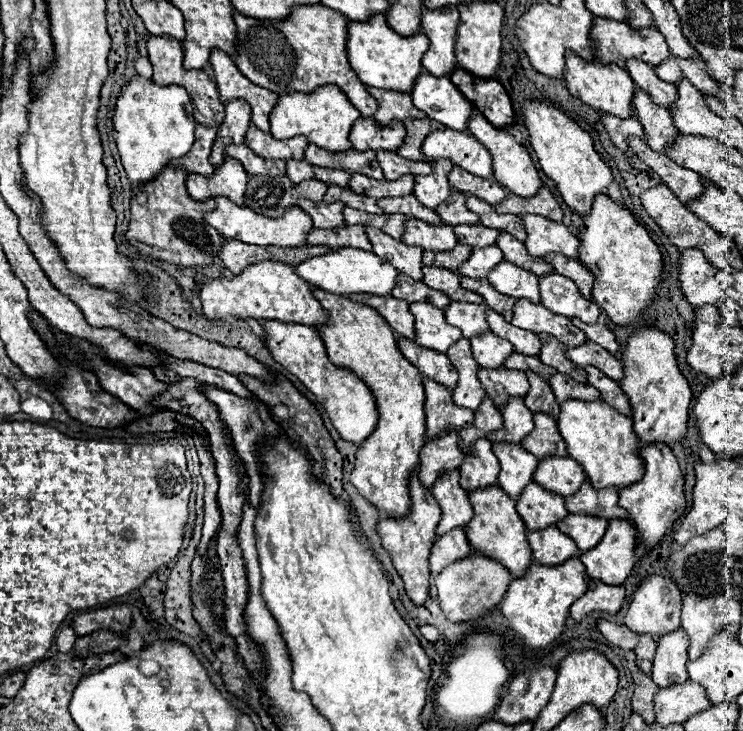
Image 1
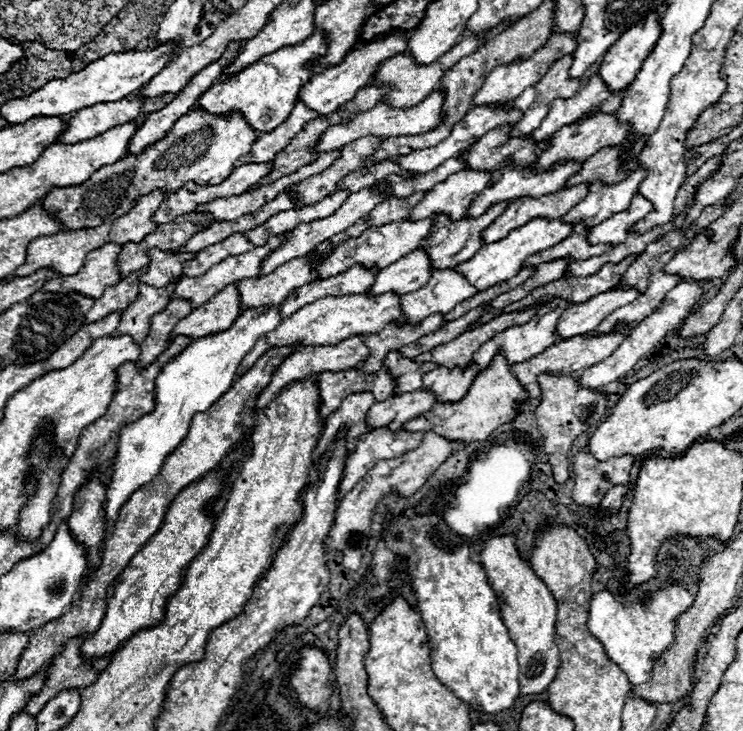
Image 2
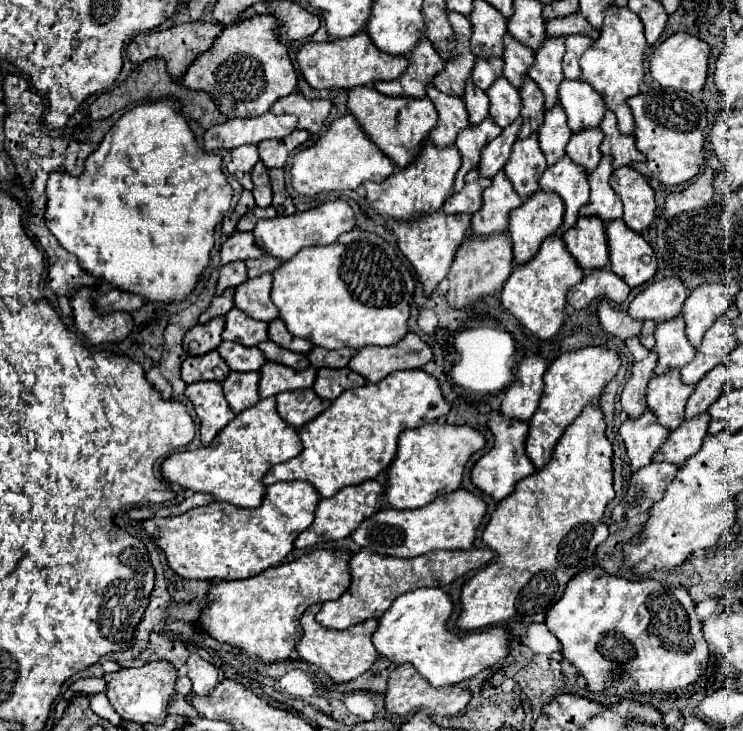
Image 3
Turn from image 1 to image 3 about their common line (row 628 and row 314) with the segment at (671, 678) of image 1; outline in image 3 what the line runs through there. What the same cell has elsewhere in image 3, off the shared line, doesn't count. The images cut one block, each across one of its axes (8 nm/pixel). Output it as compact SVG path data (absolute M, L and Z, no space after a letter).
M678 314L672 322L660 322L656 326L656 354L658 354L658 366L656 374L664 374L670 368L682 368L692 358L696 348L688 342L684 334L684 318Z

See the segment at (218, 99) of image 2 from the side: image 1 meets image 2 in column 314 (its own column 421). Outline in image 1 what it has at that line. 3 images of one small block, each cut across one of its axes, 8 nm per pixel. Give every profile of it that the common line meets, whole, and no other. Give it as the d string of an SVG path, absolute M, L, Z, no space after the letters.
M374 16L368 22L348 22L346 50L352 70L366 86L412 92L414 80L422 74L420 60L428 50L428 38L422 32L412 36L400 36L386 24L384 16Z

